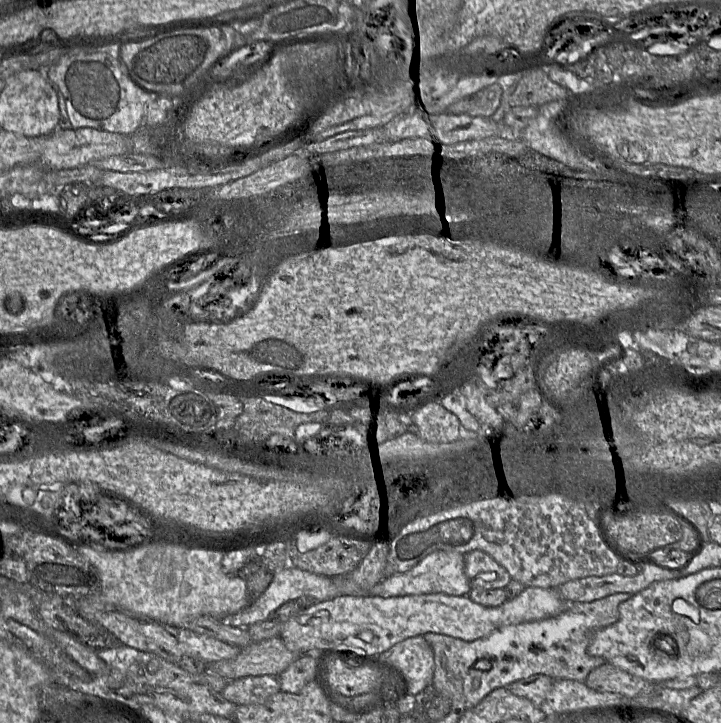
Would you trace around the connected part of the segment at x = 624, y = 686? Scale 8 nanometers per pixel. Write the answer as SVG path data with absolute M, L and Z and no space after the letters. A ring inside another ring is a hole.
M609 662L593 669L587 676L585 683L595 691L622 696L647 695L657 687L657 685L632 675Z

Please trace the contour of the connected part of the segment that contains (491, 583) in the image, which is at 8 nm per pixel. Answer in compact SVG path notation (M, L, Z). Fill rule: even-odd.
M482 550L465 554L464 570L470 581L470 589L504 589L512 579L503 566Z

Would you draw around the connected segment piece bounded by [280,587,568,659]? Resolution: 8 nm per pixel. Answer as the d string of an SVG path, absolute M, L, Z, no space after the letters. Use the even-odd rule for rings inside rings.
M525 587L520 595L513 600L507 600L499 607L484 607L475 603L467 596L453 596L444 593L389 598L344 595L331 600L317 602L290 617L282 626L280 638L286 647L297 655L324 651L327 653L340 652L359 658L376 659L379 658L377 656L382 652L410 637L423 636L431 632L471 642L488 636L502 626L555 617L565 611L567 607L568 603L561 598L558 589L536 587Z

